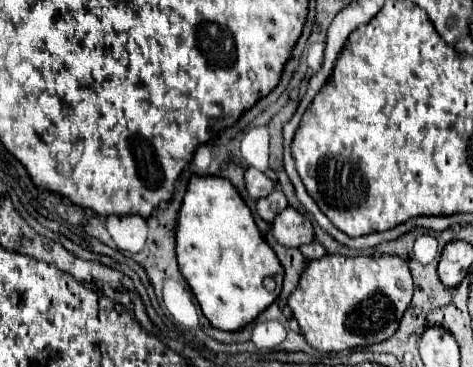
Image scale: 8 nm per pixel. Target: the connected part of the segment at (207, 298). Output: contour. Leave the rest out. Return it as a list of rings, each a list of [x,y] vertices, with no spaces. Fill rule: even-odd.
[[[190,178],[174,228],[174,246],[180,274],[214,328],[226,332],[244,328],[280,294],[284,270],[256,228],[250,208],[224,178]],[[266,276],[276,276],[276,288],[272,292],[262,284]]]

